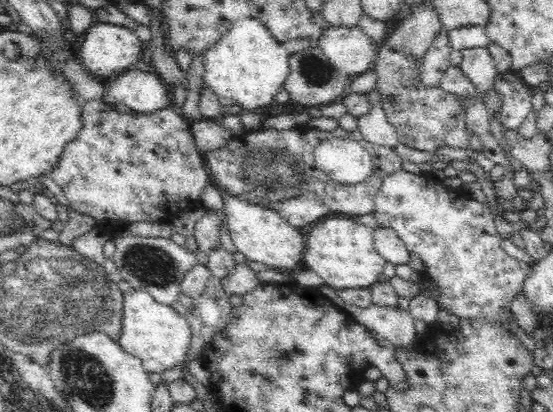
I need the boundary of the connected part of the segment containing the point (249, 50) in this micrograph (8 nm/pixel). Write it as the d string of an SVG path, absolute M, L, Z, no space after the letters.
M243 17L205 52L204 85L216 95L222 107L239 105L253 111L273 103L289 75L288 51L275 40L259 19Z

